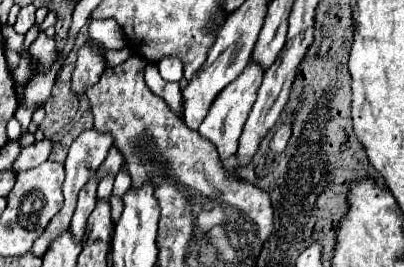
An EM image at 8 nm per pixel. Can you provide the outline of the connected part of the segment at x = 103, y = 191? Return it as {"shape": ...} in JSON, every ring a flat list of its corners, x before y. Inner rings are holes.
{"shape":[[107,172,103,174,99,186,97,186,97,198,103,198,103,200,109,200,111,196,111,190,113,190,113,180,115,180,115,174]]}

